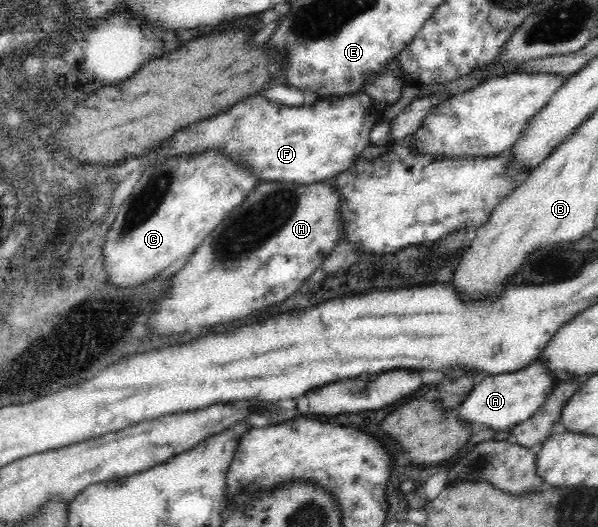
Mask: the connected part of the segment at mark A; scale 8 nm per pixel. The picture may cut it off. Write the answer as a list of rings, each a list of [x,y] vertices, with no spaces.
[[[538,356],[522,371],[478,378],[478,382],[472,387],[466,400],[458,406],[458,418],[461,422],[475,424],[476,427],[508,430],[518,422],[528,420],[552,394],[555,386],[553,375],[545,370],[545,364]]]

